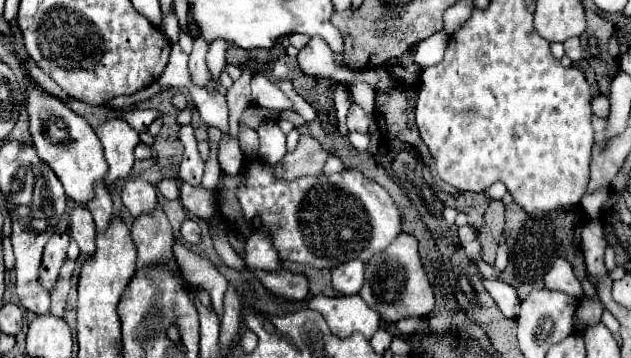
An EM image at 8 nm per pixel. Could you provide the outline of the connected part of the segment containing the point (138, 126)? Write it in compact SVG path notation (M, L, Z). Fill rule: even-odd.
M135 109L135 112L127 112L123 116L137 132L143 132L143 126L147 128L155 118L159 118L159 112L151 109Z

